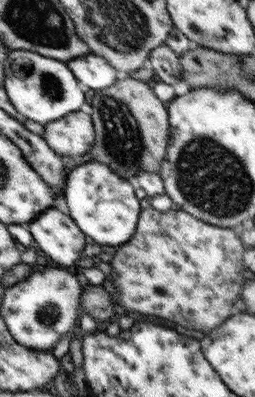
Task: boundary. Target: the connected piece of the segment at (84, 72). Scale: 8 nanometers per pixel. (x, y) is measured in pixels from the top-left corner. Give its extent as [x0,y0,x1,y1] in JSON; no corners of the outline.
[69,55,120,89]

